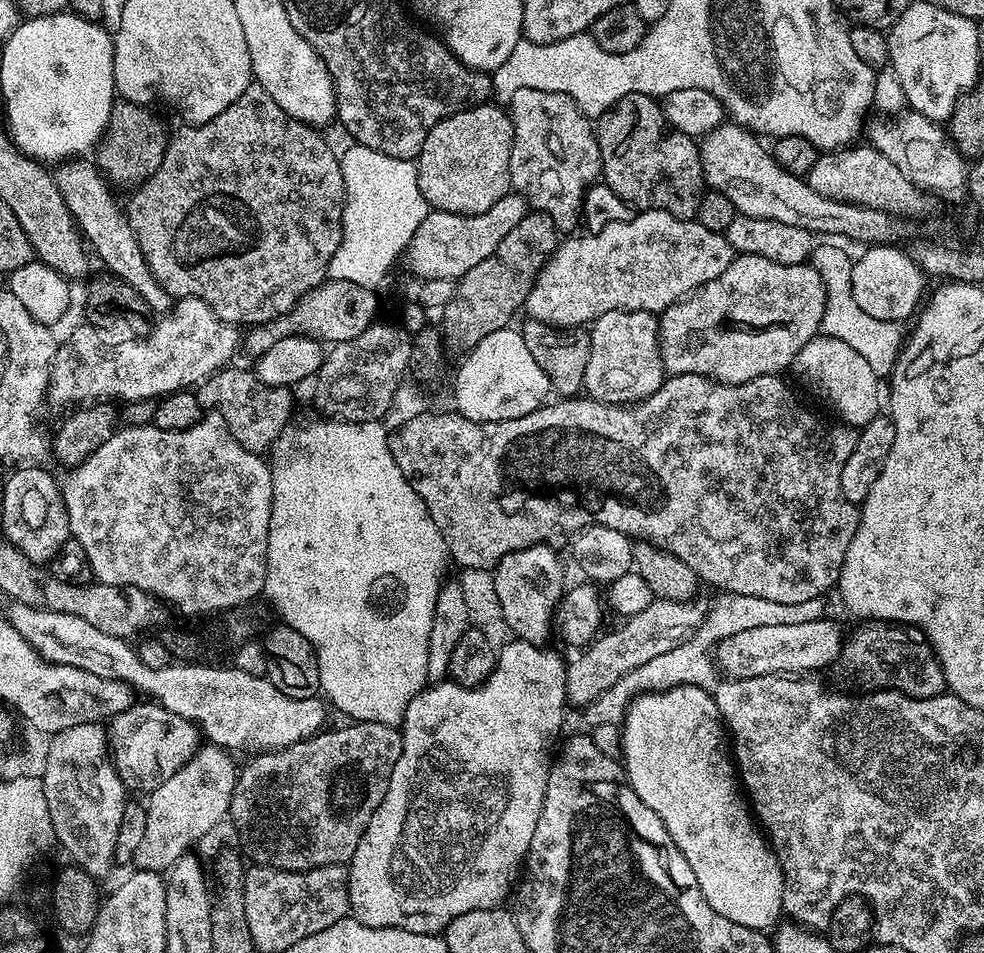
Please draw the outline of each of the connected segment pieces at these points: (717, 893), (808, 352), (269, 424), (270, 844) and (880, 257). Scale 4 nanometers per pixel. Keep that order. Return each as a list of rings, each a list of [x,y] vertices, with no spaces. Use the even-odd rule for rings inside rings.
[[[674,686],[670,690],[643,693],[624,713],[620,729],[620,747],[622,749],[622,767],[627,784],[635,790],[643,804],[650,806],[650,810],[654,810],[654,814],[658,814],[658,818],[662,818],[664,829],[676,843],[676,849],[684,855],[686,862],[690,862],[690,870],[694,870],[694,878],[698,878],[702,898],[706,898],[706,902],[710,902],[710,910],[714,910],[722,918],[730,918],[730,922],[738,922],[738,926],[746,926],[759,932],[775,929],[781,923],[784,911],[782,902],[784,875],[780,869],[776,851],[768,843],[767,836],[764,835],[759,823],[754,819],[754,813],[738,783],[736,765],[730,755],[729,745],[726,743],[726,729],[724,721],[720,719],[715,695],[709,689],[698,686]]]
[[[817,334],[813,340],[806,342],[802,350],[798,350],[794,361],[794,373],[817,396],[825,400],[839,419],[854,429],[862,429],[876,416],[881,415],[880,384],[881,377],[870,370],[870,362],[858,354],[858,350],[846,346],[846,342],[838,342],[823,334]]]
[[[225,366],[219,372],[208,377],[203,384],[199,385],[198,395],[200,397],[201,409],[208,412],[222,414],[222,422],[230,430],[230,434],[239,444],[246,446],[251,452],[267,453],[272,444],[282,434],[282,430],[288,427],[292,416],[292,388],[279,388],[278,386],[266,386],[256,377],[255,371],[243,372],[237,366]]]
[[[369,720],[348,722],[345,728],[336,728],[333,732],[328,731],[321,730],[308,740],[299,740],[296,744],[290,745],[289,748],[278,748],[271,752],[261,752],[253,755],[249,759],[252,761],[245,768],[243,765],[239,769],[232,801],[228,807],[228,816],[230,817],[230,821],[232,820],[233,826],[236,827],[237,834],[240,835],[240,844],[244,847],[244,850],[242,849],[243,855],[248,860],[249,858],[252,859],[251,863],[253,865],[266,868],[281,868],[287,872],[305,872],[311,868],[321,868],[322,866],[330,866],[331,864],[347,865],[352,859],[354,850],[358,850],[358,842],[362,838],[362,834],[366,830],[370,818],[374,818],[374,810],[378,810],[382,798],[386,798],[390,774],[402,754],[404,737],[399,727],[370,722]]]
[[[871,245],[863,252],[859,259],[855,259],[851,272],[851,292],[862,312],[878,321],[901,323],[908,317],[911,319],[915,315],[914,310],[921,305],[928,282],[925,272],[905,249],[902,251],[897,245]]]

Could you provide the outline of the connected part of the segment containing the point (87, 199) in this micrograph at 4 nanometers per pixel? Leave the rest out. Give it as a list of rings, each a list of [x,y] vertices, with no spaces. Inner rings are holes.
[[[73,158],[59,165],[54,175],[58,194],[70,210],[80,227],[87,247],[105,264],[107,271],[138,290],[138,294],[147,302],[149,309],[156,314],[164,314],[173,307],[174,297],[154,278],[150,266],[140,249],[140,239],[130,226],[125,209],[112,197],[113,189],[95,163],[88,158]]]

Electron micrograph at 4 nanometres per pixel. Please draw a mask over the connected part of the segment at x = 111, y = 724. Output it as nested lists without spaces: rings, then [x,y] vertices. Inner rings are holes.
[[[134,702],[107,721],[108,746],[112,764],[118,770],[125,789],[137,788],[141,794],[153,792],[166,778],[174,778],[182,766],[201,747],[202,732],[186,718],[170,714],[155,702]]]

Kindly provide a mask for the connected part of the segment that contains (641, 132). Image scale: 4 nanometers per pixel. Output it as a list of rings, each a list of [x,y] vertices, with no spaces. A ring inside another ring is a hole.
[[[637,92],[626,94],[626,98],[622,98],[609,112],[595,121],[594,127],[602,154],[603,183],[618,198],[636,210],[668,211],[684,220],[691,220],[697,215],[706,191],[700,145],[692,137],[680,133],[668,124],[661,105],[653,97]]]

